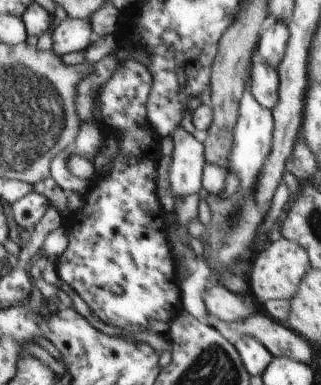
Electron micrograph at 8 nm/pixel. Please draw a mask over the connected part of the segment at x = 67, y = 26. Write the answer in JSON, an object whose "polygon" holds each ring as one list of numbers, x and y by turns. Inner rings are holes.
{"polygon":[[70,17,59,20,56,30,52,34,52,50,58,55,74,54,82,52,91,44,92,25,86,20,76,20]]}

